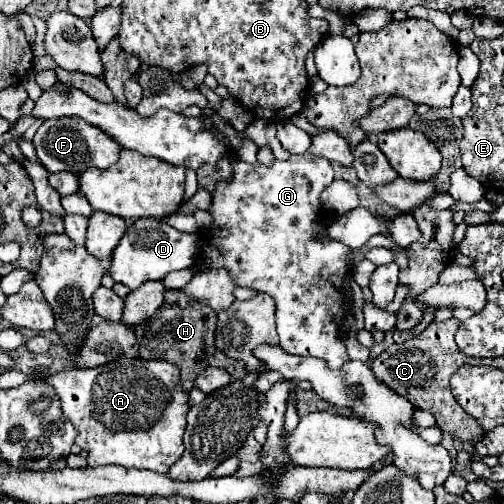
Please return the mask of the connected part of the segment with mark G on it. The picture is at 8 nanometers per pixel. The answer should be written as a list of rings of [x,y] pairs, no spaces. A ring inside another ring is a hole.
[[[309,152],[289,156],[287,160],[275,160],[271,166],[245,164],[237,160],[233,164],[233,176],[217,182],[213,190],[213,202],[207,210],[213,222],[209,228],[199,232],[201,250],[193,270],[203,272],[207,268],[225,268],[237,286],[273,296],[277,302],[277,332],[281,348],[289,354],[321,358],[329,364],[329,368],[337,370],[349,362],[343,340],[343,324],[351,306],[343,292],[343,278],[351,272],[351,264],[347,260],[351,250],[343,242],[327,238],[329,222],[325,220],[325,210],[319,198],[333,180],[331,162]]]

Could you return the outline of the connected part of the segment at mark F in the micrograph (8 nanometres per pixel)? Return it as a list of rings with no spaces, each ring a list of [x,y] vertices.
[[[53,118],[45,120],[33,138],[33,146],[39,162],[47,172],[71,172],[81,174],[87,168],[109,168],[119,160],[121,146],[101,128],[81,120],[81,118]]]

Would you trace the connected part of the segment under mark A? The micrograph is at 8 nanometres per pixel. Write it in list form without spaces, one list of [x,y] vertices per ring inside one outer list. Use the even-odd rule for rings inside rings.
[[[119,358],[113,362],[107,362],[103,366],[97,368],[73,368],[67,372],[55,372],[49,376],[49,384],[53,384],[53,388],[57,390],[59,398],[61,398],[61,408],[65,412],[65,416],[73,422],[73,426],[77,426],[79,436],[75,440],[75,444],[79,444],[85,452],[87,452],[87,464],[89,466],[107,466],[107,464],[119,464],[125,468],[139,468],[139,470],[169,470],[183,454],[183,432],[187,426],[187,412],[189,412],[189,392],[183,390],[181,386],[181,376],[179,376],[179,368],[171,362],[163,362],[163,360],[143,360],[143,358]]]

